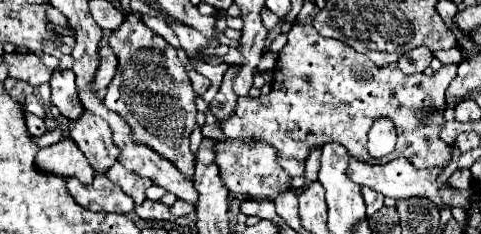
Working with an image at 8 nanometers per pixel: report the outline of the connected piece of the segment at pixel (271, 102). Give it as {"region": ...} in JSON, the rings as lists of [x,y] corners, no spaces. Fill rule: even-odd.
{"region":[[[293,23],[287,45],[281,49],[273,69],[271,93],[257,99],[249,95],[239,97],[231,117],[221,121],[221,129],[229,139],[265,141],[277,149],[279,165],[285,173],[301,177],[309,151],[329,141],[345,145],[357,161],[383,163],[383,159],[373,159],[367,153],[367,131],[377,117],[387,115],[397,127],[397,149],[393,149],[393,157],[405,157],[419,167],[437,167],[451,161],[451,147],[439,139],[445,119],[433,117],[433,125],[421,129],[417,125],[417,109],[425,109],[425,105],[437,105],[441,109],[445,105],[445,91],[455,75],[457,65],[443,65],[433,77],[425,73],[405,75],[397,63],[377,67],[369,57],[345,43],[321,37],[311,23]]]}

